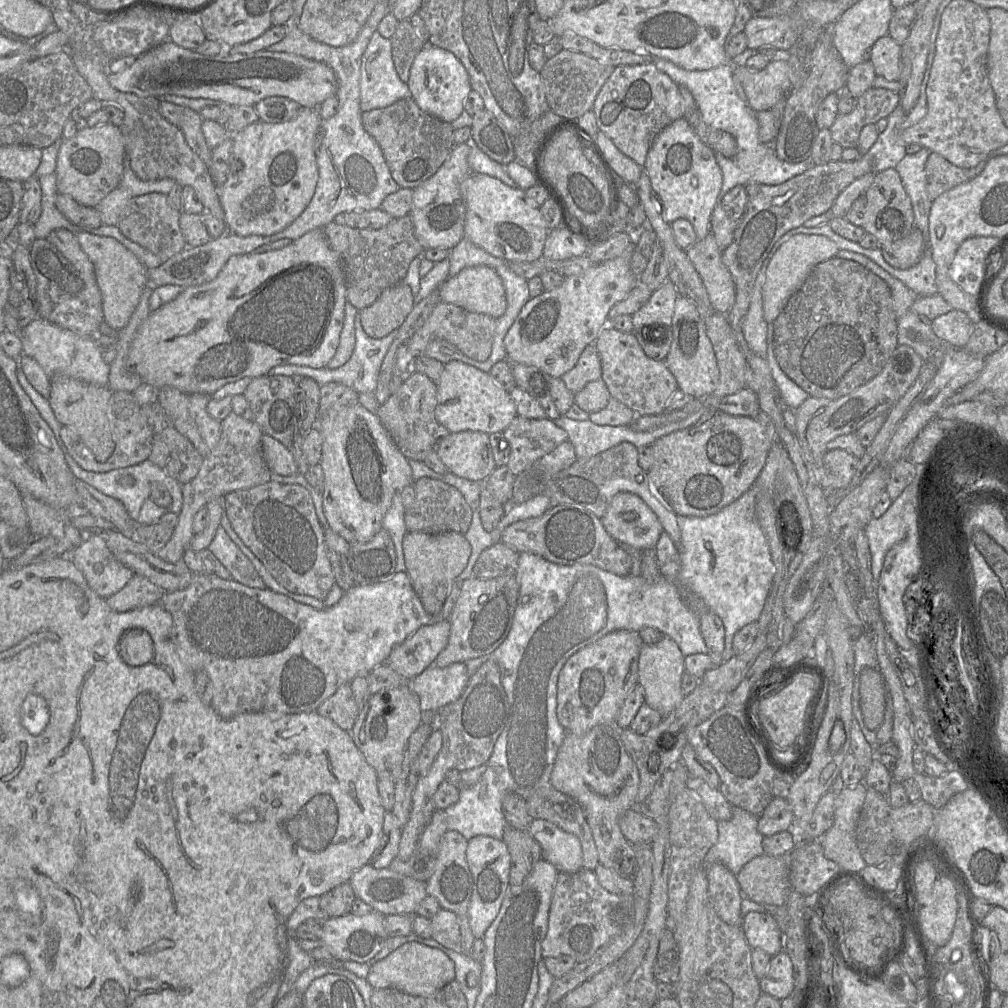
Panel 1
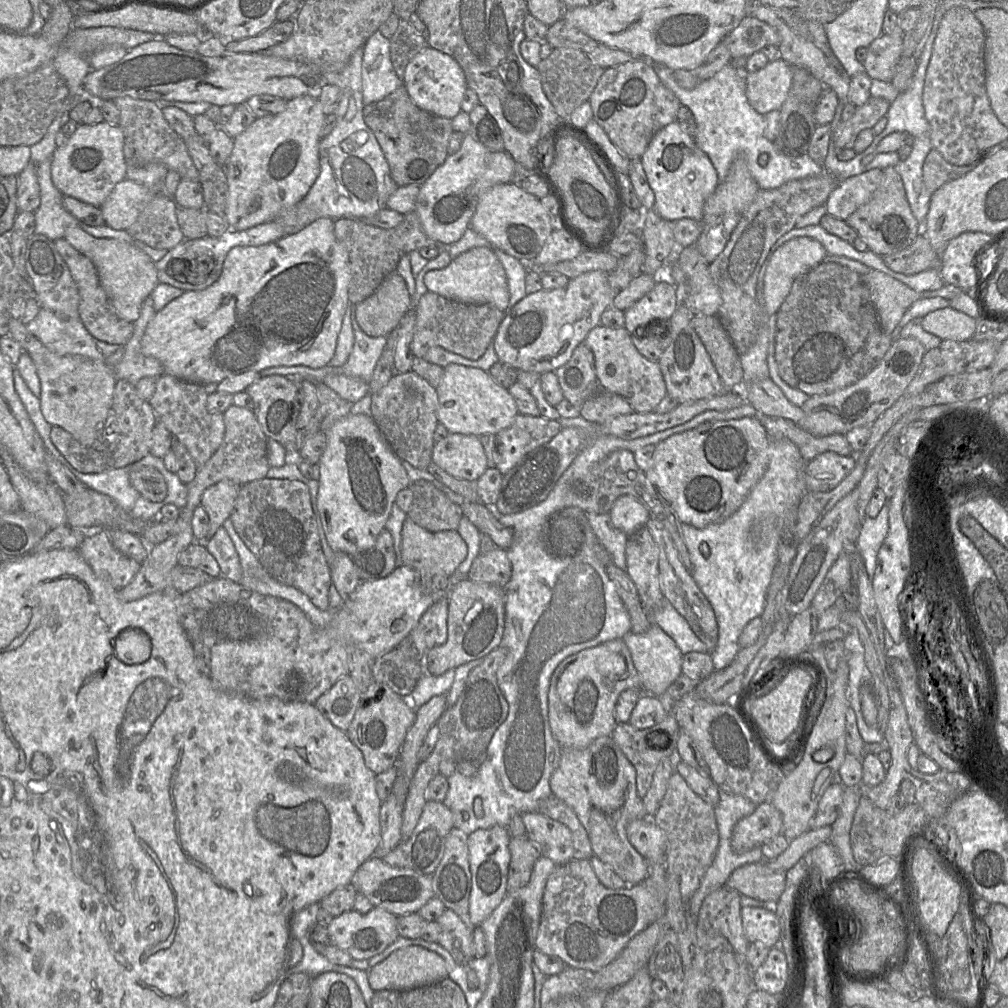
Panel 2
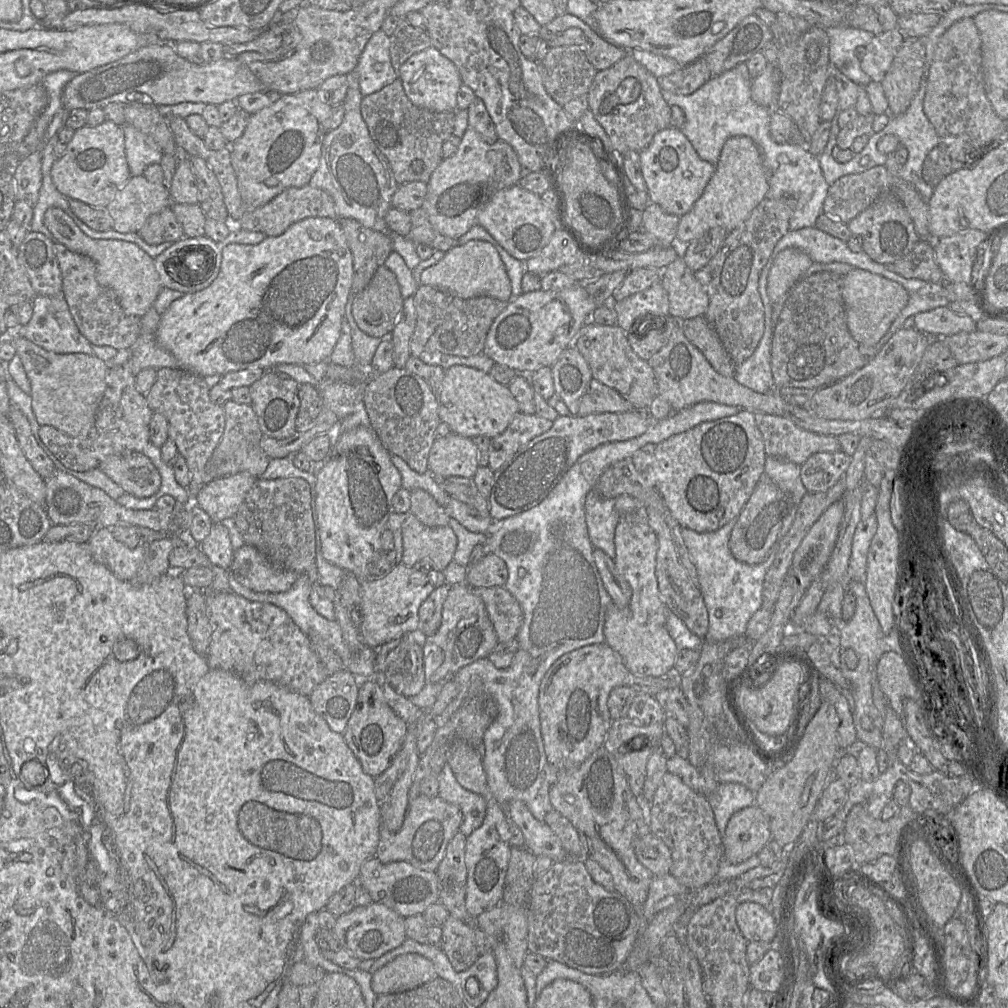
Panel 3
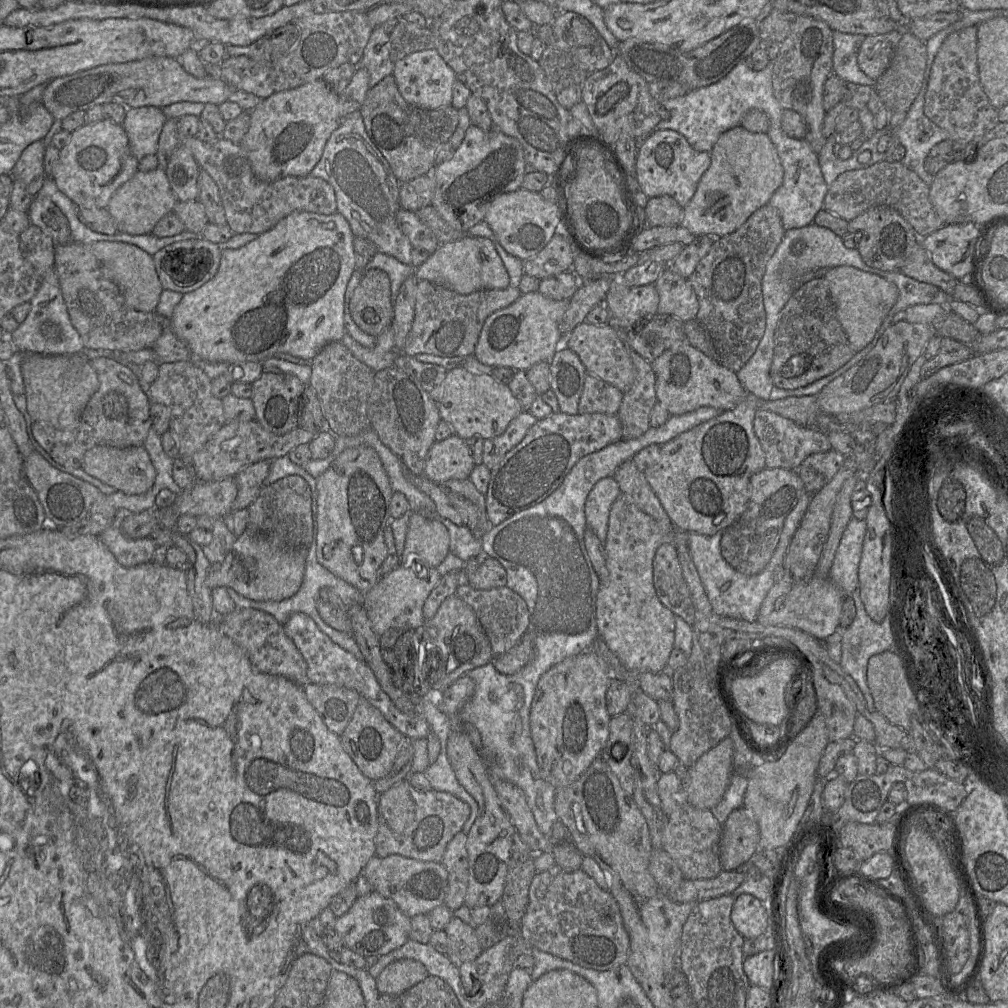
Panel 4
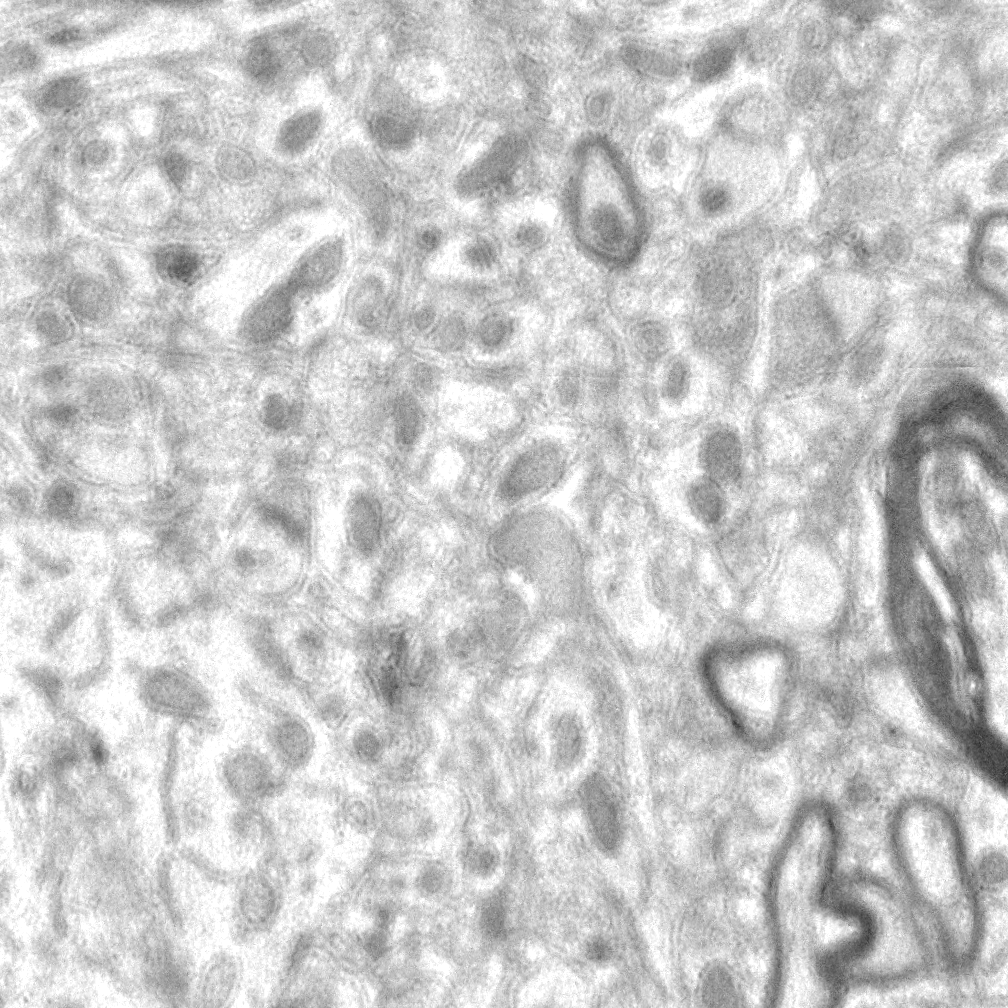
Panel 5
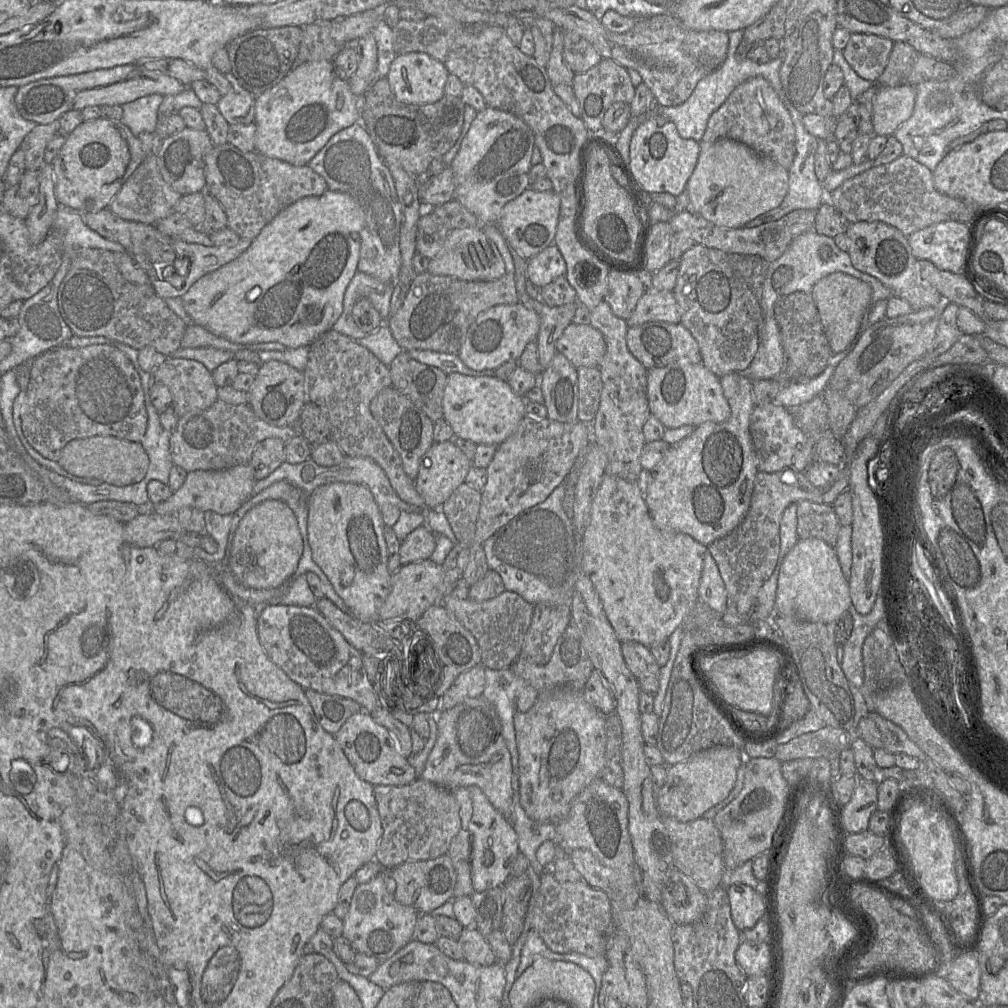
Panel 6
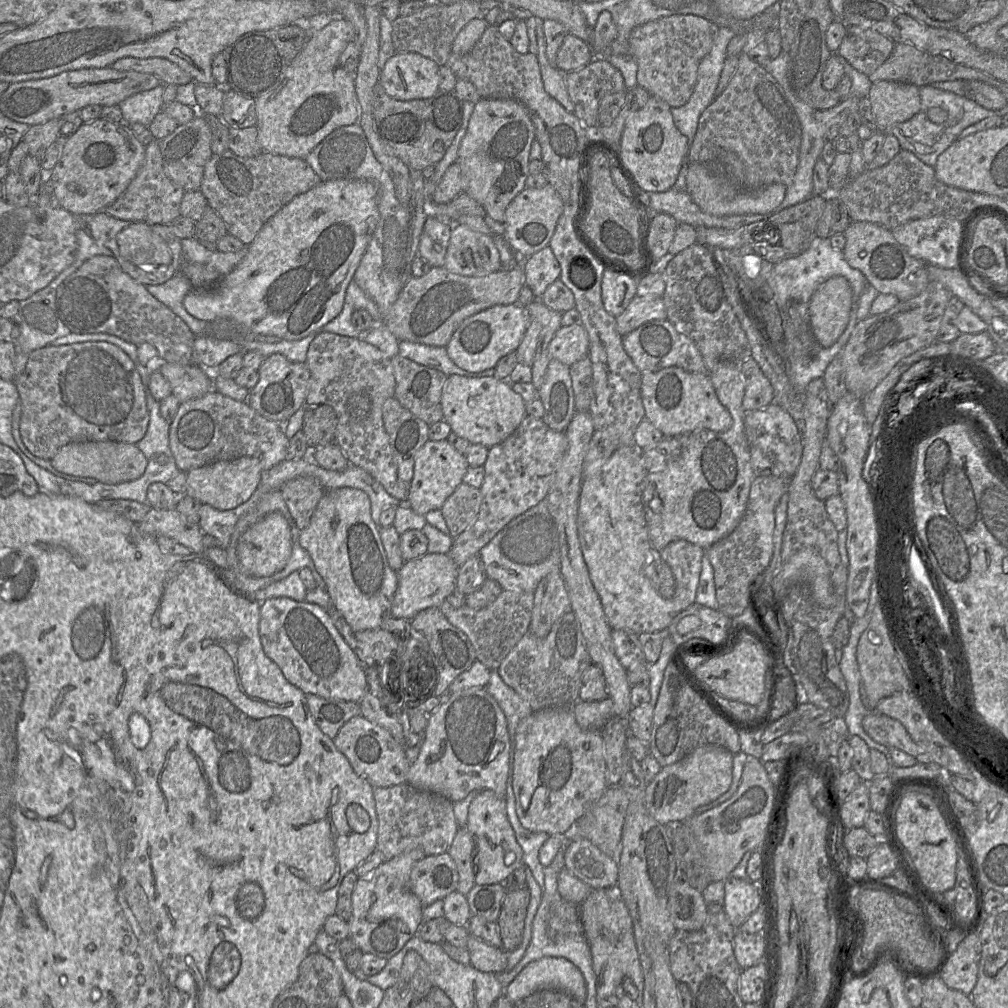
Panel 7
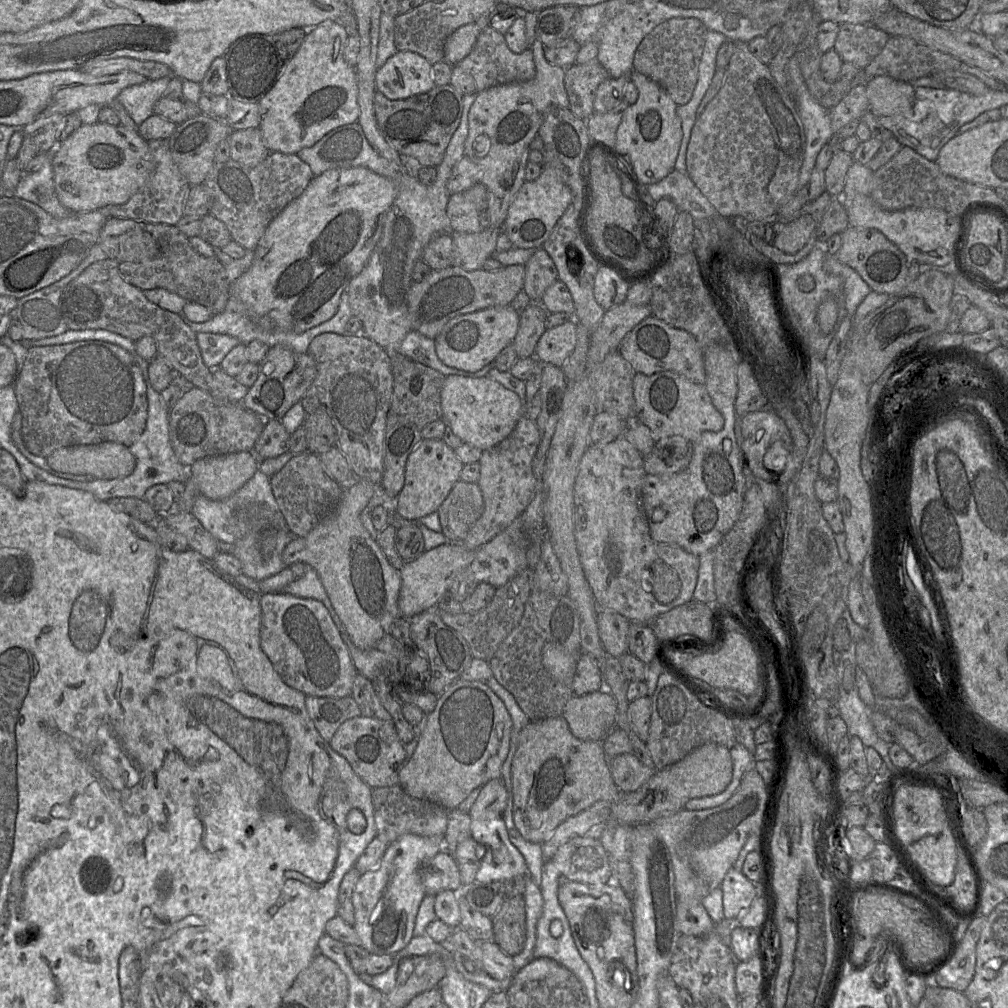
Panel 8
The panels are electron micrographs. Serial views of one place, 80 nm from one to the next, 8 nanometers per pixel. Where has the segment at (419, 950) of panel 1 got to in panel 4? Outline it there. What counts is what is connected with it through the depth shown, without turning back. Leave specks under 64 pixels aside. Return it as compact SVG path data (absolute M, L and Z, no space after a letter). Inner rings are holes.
M402 959L390 963L376 978L380 995L398 995L428 976L425 966L417 961Z

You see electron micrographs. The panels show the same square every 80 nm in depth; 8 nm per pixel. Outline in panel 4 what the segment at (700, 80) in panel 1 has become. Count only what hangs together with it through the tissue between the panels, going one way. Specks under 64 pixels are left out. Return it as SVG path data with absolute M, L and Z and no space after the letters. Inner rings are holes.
M739 62L727 75L716 83L689 91L686 95L667 99L660 103L670 114L669 119L661 120L656 129L670 129L683 135L691 147L699 152L710 153L719 136L732 128L741 126L743 116L752 109L764 112L770 121L768 137L774 144L778 156L783 152L783 144L779 139L783 108L773 91L774 62L760 71L755 71Z

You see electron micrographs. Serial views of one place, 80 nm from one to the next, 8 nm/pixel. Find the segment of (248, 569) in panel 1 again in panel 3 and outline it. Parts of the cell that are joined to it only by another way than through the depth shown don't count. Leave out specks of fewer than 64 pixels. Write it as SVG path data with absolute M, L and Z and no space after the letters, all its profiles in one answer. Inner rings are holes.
M213 523L208 536L199 543L211 566L228 569L231 565L234 549L229 530L223 523Z

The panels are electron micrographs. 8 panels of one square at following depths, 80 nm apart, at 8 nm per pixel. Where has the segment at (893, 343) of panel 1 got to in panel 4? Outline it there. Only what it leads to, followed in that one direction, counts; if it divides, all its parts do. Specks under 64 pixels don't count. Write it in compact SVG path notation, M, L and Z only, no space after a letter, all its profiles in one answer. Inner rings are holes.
M814 278L796 290L781 311L774 334L772 383L784 390L804 388L840 369L855 353L838 320L828 282Z

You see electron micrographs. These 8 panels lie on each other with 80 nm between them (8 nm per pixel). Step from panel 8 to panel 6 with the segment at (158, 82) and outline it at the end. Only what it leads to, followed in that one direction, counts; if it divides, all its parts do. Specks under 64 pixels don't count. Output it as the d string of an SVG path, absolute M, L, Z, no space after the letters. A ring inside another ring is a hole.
M151 94L126 103L122 105L123 115L120 121L136 137L142 132L154 133L162 100L162 95Z

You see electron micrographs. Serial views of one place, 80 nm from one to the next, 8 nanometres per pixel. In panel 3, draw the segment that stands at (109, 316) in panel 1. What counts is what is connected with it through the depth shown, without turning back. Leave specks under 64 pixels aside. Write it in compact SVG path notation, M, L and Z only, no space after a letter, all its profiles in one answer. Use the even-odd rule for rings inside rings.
M51 207L45 212L44 224L50 231L52 240L94 261L97 282L114 291L126 314L141 317L153 306L163 286L155 267L155 260L138 245L123 240L92 239L82 232L73 218L57 207Z

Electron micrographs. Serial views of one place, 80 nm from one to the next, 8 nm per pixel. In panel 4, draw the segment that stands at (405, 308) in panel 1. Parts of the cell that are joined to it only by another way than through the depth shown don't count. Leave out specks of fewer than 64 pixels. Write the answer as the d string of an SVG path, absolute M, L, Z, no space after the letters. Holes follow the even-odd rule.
M380 269L366 270L350 300L350 314L365 333L378 337L391 326L394 302L388 274Z

